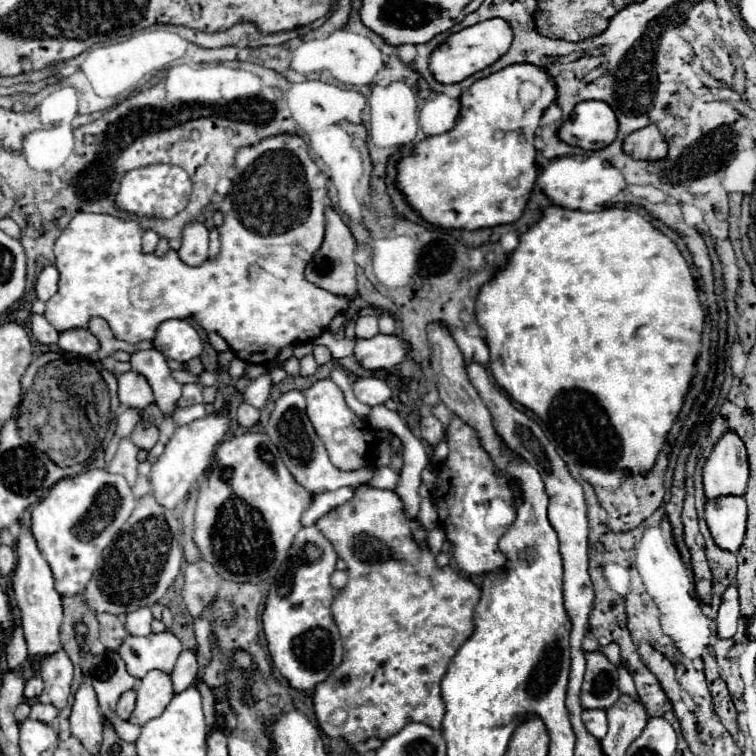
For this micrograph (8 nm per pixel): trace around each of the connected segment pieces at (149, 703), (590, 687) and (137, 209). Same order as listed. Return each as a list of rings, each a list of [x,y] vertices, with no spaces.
[[[159,669],[149,671],[137,685],[137,707],[129,721],[143,725],[145,721],[159,717],[173,699],[173,695],[175,691],[173,691],[171,675]]]
[[[585,653],[587,671],[581,691],[583,709],[607,709],[607,687],[617,687],[619,673],[617,667],[601,653]]]
[[[155,163],[147,167],[133,169],[123,175],[121,187],[115,195],[115,207],[125,213],[133,213],[137,217],[155,217],[155,219],[169,219],[185,209],[191,195],[191,179],[189,175],[177,165]]]

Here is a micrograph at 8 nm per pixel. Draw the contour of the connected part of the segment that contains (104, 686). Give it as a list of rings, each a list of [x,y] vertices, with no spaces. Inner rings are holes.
[[[105,651],[101,655],[91,655],[89,657],[89,675],[93,679],[93,689],[97,693],[97,701],[99,701],[99,707],[101,707],[101,713],[105,715],[105,719],[115,725],[121,739],[137,741],[139,727],[133,727],[133,725],[121,721],[115,713],[115,703],[119,701],[119,697],[125,691],[133,689],[137,683],[137,679],[127,673],[125,663],[119,657],[119,653]]]

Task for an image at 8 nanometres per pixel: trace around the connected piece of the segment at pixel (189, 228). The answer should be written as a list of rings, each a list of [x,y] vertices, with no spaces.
[[[189,221],[183,229],[183,245],[179,257],[185,263],[199,265],[209,255],[209,231],[201,221]]]

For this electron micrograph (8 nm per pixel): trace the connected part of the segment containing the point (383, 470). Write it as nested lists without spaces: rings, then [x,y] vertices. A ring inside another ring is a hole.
[[[375,467],[375,475],[369,481],[369,485],[377,489],[395,489],[397,483],[399,483],[399,473],[395,473],[389,467]]]

